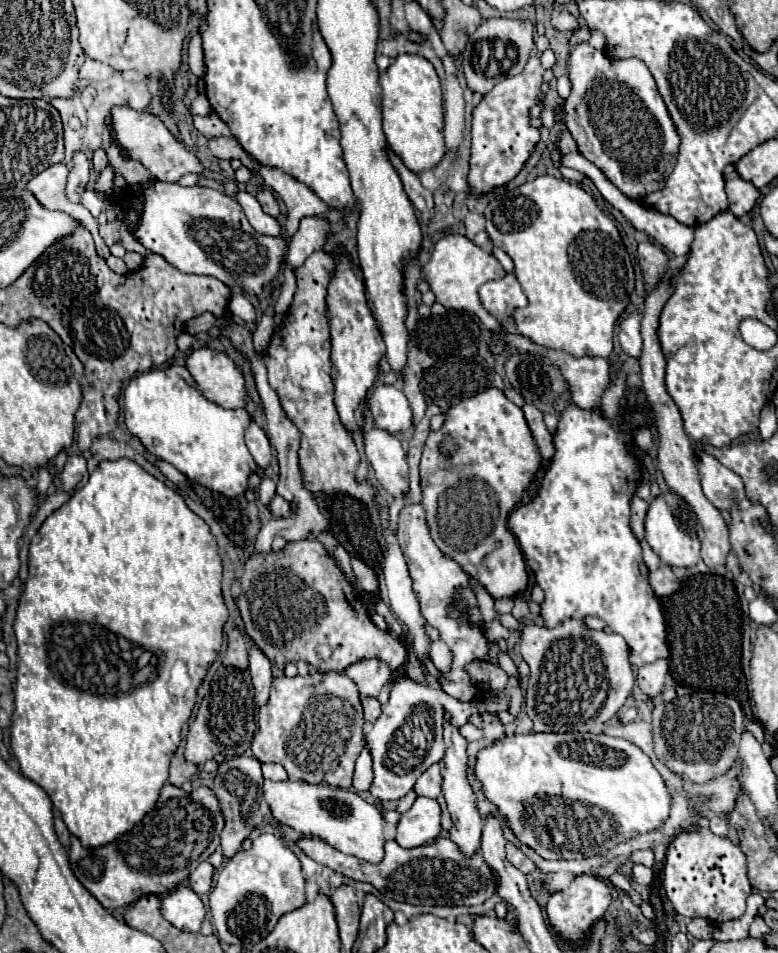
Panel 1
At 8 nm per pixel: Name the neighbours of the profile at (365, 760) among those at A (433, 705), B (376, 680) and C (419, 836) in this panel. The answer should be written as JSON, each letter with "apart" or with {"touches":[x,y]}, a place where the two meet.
{"A":{"touches":[372,764]},"B":"apart","C":"apart"}

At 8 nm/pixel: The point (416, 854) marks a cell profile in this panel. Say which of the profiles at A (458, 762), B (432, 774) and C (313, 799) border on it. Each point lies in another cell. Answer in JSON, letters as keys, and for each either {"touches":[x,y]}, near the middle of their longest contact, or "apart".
{"A":{"touches":[460,850]},"B":"apart","C":{"touches":[349,853]}}

